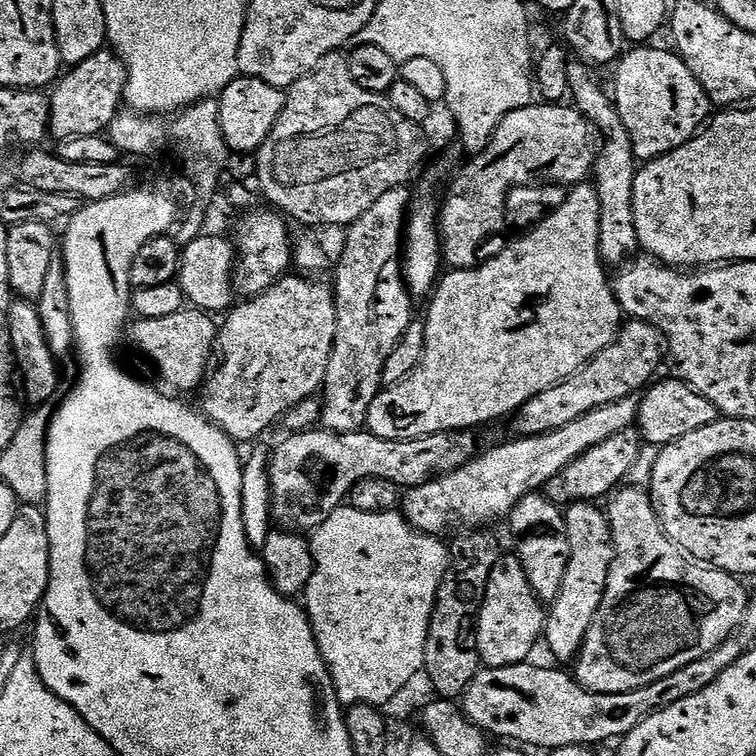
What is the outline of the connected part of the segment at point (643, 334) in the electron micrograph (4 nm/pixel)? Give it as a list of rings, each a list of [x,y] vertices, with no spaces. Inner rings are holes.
[[[629,319],[616,333],[616,339],[610,342],[610,346],[603,348],[579,372],[556,387],[530,398],[530,402],[520,407],[514,416],[517,433],[520,436],[537,436],[558,430],[558,426],[566,426],[566,422],[574,422],[574,418],[582,418],[582,414],[590,414],[590,410],[598,406],[610,406],[610,402],[636,396],[639,388],[647,389],[653,383],[663,356],[666,356],[664,335],[646,320]]]

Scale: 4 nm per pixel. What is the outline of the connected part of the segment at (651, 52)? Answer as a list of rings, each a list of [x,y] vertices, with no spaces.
[[[636,46],[633,52],[625,51],[614,68],[616,109],[640,158],[664,156],[690,142],[710,116],[708,95],[683,58],[675,51],[652,47],[656,46]]]

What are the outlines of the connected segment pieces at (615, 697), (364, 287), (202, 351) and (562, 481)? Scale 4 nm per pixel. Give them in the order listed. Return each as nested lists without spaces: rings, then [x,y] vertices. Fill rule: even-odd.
[[[734,634],[722,642],[722,646],[698,658],[698,662],[690,662],[674,670],[674,674],[666,674],[666,678],[650,682],[650,686],[622,694],[591,692],[577,682],[575,675],[568,673],[567,676],[556,668],[539,668],[533,662],[501,668],[481,667],[464,692],[462,711],[471,724],[477,724],[489,737],[501,736],[504,739],[501,741],[515,742],[520,746],[533,744],[545,750],[575,744],[604,746],[612,739],[615,741],[627,736],[651,712],[706,690],[706,686],[719,678],[722,670],[734,666],[745,651],[743,638]]]
[[[404,186],[386,190],[386,194],[382,194],[382,198],[378,198],[378,202],[374,202],[374,206],[347,229],[348,237],[336,264],[336,333],[322,389],[322,424],[329,432],[354,432],[367,425],[370,406],[382,390],[384,360],[390,358],[390,350],[398,346],[402,334],[406,334],[414,319],[414,300],[402,275],[402,243],[406,238],[406,217],[410,212],[408,190]]]
[[[185,306],[178,314],[170,314],[166,318],[137,319],[136,325],[131,325],[130,340],[132,336],[133,342],[156,363],[169,389],[177,388],[172,389],[177,393],[188,392],[191,388],[199,389],[205,383],[208,359],[211,356],[213,359],[218,335],[217,321],[212,320],[215,319],[209,313]]]
[[[633,426],[622,430],[618,434],[606,438],[604,442],[590,446],[590,450],[586,450],[581,456],[574,458],[574,462],[570,462],[570,466],[566,466],[548,480],[542,491],[548,499],[561,506],[575,504],[578,500],[603,501],[627,479],[631,466],[638,459],[641,445],[642,437],[639,427]]]

